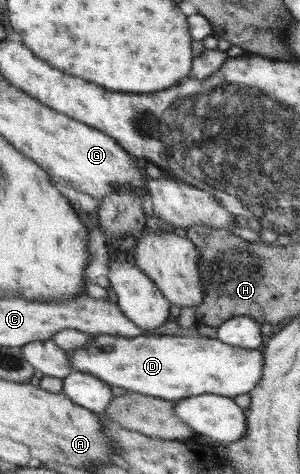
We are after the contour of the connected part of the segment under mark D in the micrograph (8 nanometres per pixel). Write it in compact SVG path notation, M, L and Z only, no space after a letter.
M142 333L137 337L115 337L97 334L92 335L89 345L67 351L67 356L72 370L89 372L127 391L175 402L203 394L235 398L249 393L263 373L263 352L259 348L245 349L200 335L146 336Z

